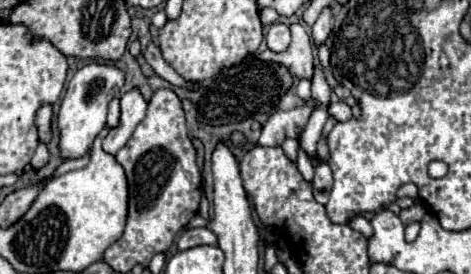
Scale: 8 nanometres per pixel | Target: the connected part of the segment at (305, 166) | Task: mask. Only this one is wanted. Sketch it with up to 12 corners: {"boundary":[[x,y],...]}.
{"boundary":[[299,150],[297,168],[307,182],[313,180],[315,168],[307,154]]}

